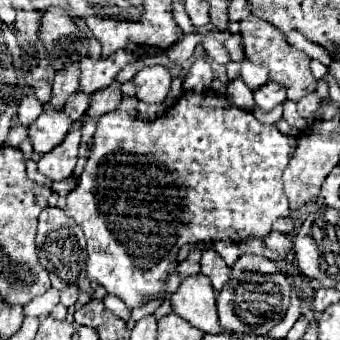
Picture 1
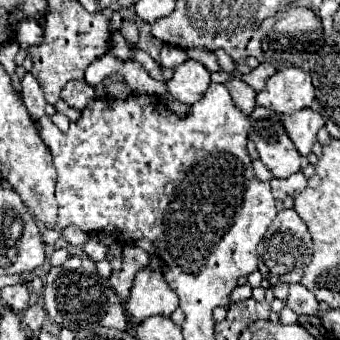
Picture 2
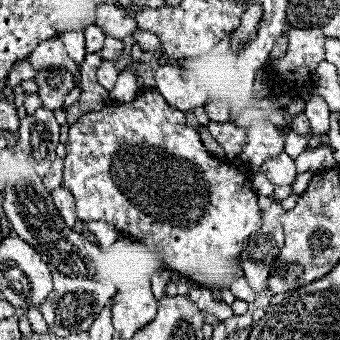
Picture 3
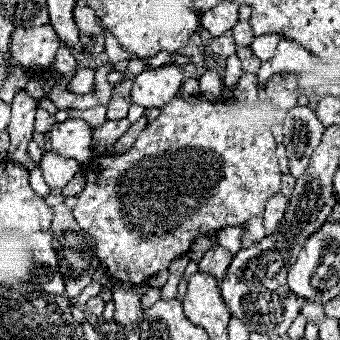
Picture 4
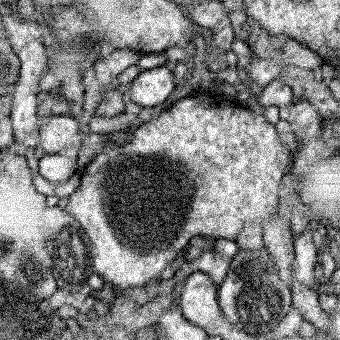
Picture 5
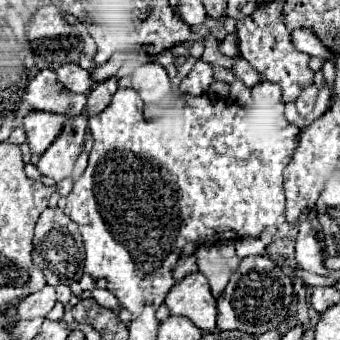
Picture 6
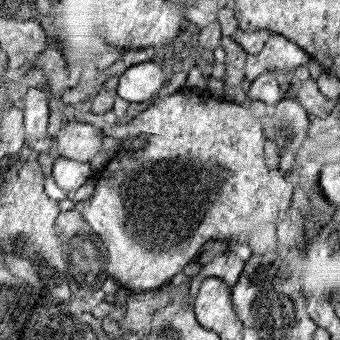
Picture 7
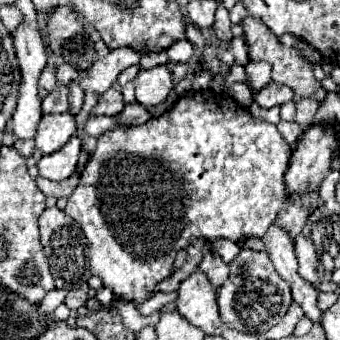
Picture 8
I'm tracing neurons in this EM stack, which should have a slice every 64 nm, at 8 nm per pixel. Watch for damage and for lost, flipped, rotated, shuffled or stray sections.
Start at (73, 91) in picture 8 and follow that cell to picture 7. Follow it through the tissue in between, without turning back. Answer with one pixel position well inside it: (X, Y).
(56, 69)

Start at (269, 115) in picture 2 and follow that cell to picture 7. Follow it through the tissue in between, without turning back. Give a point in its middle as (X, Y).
(69, 175)

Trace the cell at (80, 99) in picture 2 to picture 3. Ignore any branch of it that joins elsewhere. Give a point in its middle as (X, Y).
(53, 84)

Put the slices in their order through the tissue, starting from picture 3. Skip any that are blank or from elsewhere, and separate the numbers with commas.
3, 4, 7, 5, 8, 1, 6, 2

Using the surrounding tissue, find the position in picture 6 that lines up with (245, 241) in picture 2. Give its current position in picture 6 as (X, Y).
(94, 241)

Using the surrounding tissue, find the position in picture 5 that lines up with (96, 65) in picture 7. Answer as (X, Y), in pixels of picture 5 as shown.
(109, 70)

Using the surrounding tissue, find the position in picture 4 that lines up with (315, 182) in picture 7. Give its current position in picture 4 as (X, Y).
(328, 187)

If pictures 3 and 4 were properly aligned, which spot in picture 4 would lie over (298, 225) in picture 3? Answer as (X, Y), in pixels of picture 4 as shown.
(41, 225)

